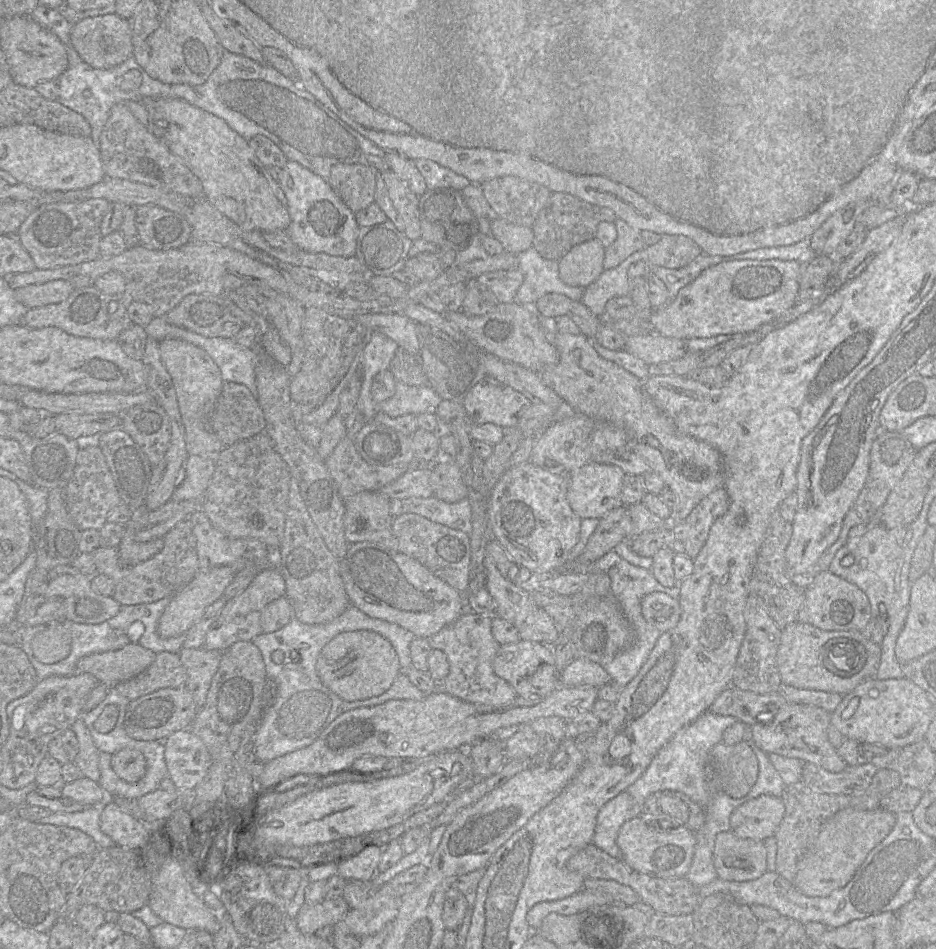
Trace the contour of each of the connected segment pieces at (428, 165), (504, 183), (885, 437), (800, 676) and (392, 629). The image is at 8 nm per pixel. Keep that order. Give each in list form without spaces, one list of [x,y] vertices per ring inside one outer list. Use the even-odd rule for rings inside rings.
[[[417,159],[414,162],[424,178],[427,189],[452,188],[461,191],[471,183],[464,176],[431,160]]]
[[[501,176],[481,184],[483,194],[499,218],[531,227],[551,192],[545,186],[516,176]]]
[[[885,432],[877,436],[870,450],[870,468],[865,485],[858,498],[847,512],[837,540],[818,559],[813,573],[827,571],[836,552],[843,547],[849,539],[849,531],[854,526],[863,523],[881,510],[887,497],[902,479],[917,452],[918,450],[916,450],[910,441],[900,432]]]
[[[796,621],[782,629],[776,664],[783,684],[798,689],[834,692],[842,696],[861,683],[875,678],[881,660],[881,646],[865,638],[861,631],[824,631],[811,624]]]
[[[356,607],[348,608],[334,620],[318,625],[308,625],[293,617],[291,621],[273,633],[257,635],[251,641],[261,652],[267,678],[274,686],[274,699],[263,712],[259,728],[254,737],[251,753],[264,763],[313,744],[323,731],[341,714],[361,708],[383,704],[389,700],[421,700],[425,694],[416,688],[403,673],[412,666],[410,644],[415,635],[397,624],[371,618]],[[367,630],[387,639],[396,651],[400,673],[390,688],[381,695],[365,700],[348,702],[329,690],[319,679],[316,661],[323,647],[343,632]],[[274,651],[281,651],[284,660],[277,664],[272,660]]]

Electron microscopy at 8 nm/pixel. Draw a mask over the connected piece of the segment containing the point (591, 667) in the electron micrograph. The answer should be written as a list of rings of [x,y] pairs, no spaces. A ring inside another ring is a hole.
[[[574,658],[559,674],[560,686],[600,688],[611,683],[603,666],[584,658]]]

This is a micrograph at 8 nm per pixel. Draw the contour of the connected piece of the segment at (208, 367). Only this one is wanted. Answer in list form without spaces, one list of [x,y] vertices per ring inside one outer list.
[[[164,339],[159,342],[159,350],[162,363],[171,377],[175,389],[185,430],[187,453],[215,460],[225,448],[207,426],[208,416],[224,384],[218,366],[205,350],[184,340]]]

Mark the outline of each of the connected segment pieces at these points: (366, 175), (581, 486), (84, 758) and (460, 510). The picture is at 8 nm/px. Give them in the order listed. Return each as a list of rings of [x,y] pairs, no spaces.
[[[335,164],[328,184],[337,197],[353,212],[374,202],[375,171],[361,164]]]
[[[590,462],[570,474],[567,501],[581,519],[601,519],[620,504],[621,468]]]
[[[81,717],[70,728],[78,740],[78,753],[74,759],[74,763],[80,768],[83,777],[87,777],[98,783],[100,780],[100,752],[93,743],[89,729]]]
[[[433,495],[426,498],[390,499],[389,511],[393,517],[414,513],[468,535],[472,532],[471,503],[467,498],[455,503],[444,502]]]

